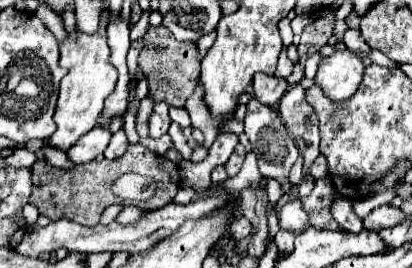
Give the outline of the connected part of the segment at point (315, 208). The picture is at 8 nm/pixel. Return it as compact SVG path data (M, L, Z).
M320 177L308 197L302 199L304 209L310 213L312 227L326 230L342 230L330 213L330 195L332 195L330 177Z

